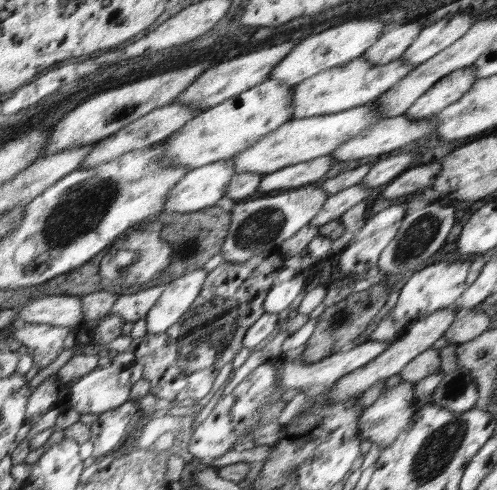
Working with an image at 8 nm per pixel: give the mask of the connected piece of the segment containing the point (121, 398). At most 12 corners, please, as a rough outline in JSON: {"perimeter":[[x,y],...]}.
{"perimeter":[[134,352],[119,353],[73,383],[66,402],[79,414],[129,401]]}

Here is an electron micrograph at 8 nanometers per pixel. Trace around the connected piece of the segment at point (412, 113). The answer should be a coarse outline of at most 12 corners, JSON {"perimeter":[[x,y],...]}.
{"perimeter":[[474,65],[444,75],[404,115],[437,115],[476,82]]}

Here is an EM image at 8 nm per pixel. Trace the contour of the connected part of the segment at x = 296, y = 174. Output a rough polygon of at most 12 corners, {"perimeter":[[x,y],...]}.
{"perimeter":[[332,155],[264,173],[256,195],[312,185]]}

